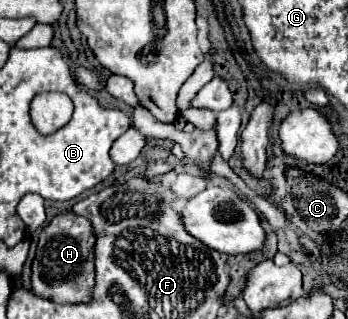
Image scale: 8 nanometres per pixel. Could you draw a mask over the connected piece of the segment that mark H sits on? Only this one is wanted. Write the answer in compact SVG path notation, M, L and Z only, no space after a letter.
M74 213L56 215L40 233L36 259L32 263L32 291L56 303L84 303L94 287L94 231L86 217Z

